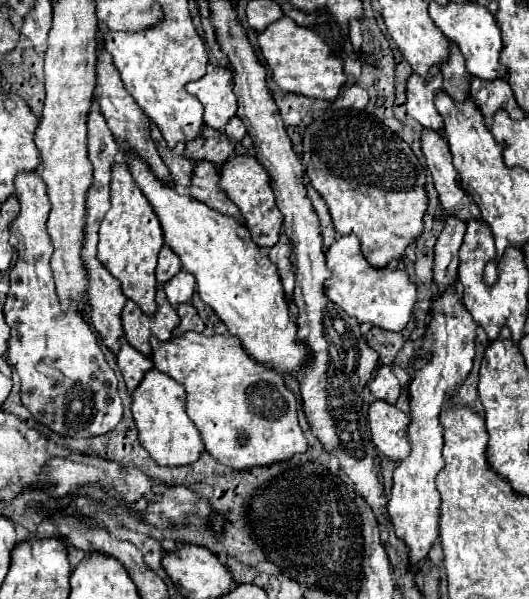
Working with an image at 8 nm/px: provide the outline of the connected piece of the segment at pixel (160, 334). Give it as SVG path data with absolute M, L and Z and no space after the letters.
M158 285L156 291L156 315L144 315L140 311L140 307L136 307L136 303L132 303L130 299L124 305L122 311L122 325L124 325L124 337L128 339L128 343L132 347L136 347L140 353L150 357L150 345L148 339L156 337L156 339L170 339L172 329L180 323L176 309L168 303L162 287Z

